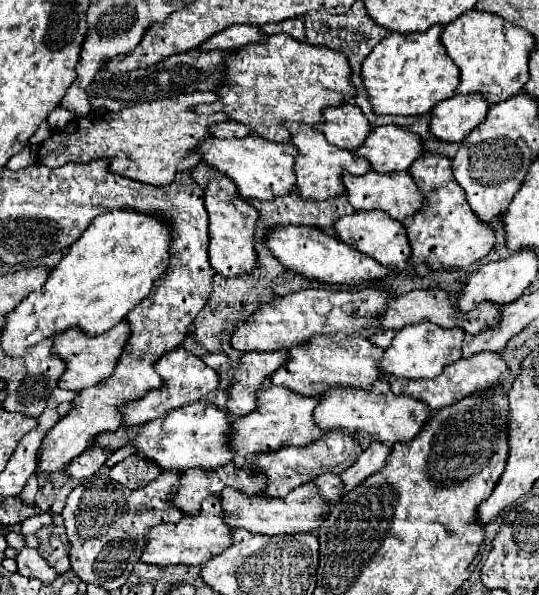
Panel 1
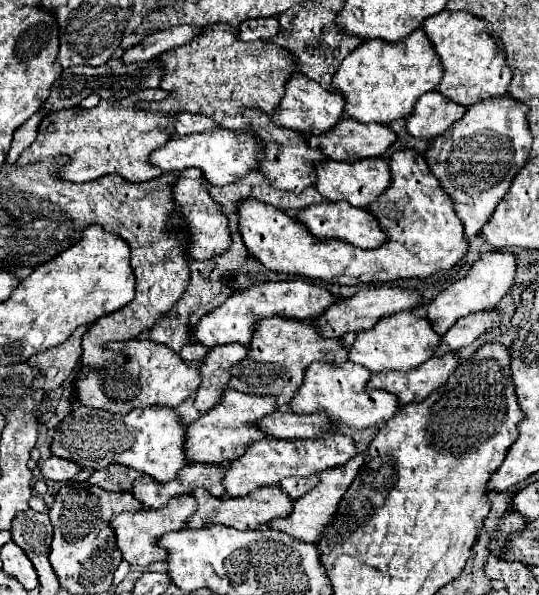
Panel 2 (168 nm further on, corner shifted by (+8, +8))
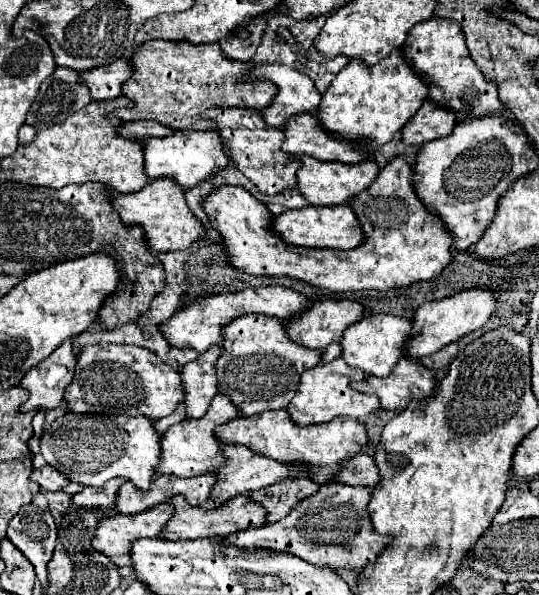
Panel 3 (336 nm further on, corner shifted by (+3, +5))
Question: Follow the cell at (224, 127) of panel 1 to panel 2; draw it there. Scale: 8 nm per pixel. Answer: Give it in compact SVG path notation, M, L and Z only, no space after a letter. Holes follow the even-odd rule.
M182 112L178 116L174 116L174 124L172 124L172 134L174 136L186 136L186 134L194 134L194 132L204 132L204 130L212 130L218 128L214 122L210 122L210 118L202 116L202 114L190 114L190 112Z

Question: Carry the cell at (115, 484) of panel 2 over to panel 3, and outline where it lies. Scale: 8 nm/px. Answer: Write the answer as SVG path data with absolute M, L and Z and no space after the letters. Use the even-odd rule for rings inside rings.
M119 477L115 481L107 481L107 485L103 487L85 487L83 491L75 493L73 495L73 505L75 507L99 507L99 509L109 509L115 505L117 501L117 493L119 493L119 487L125 483L127 479Z

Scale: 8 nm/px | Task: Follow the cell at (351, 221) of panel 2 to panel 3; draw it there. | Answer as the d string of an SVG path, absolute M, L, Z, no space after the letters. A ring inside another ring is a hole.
M349 205L337 207L303 207L295 211L285 211L273 219L273 229L291 245L301 247L331 247L331 249L355 249L365 243L365 231L359 225L353 209Z

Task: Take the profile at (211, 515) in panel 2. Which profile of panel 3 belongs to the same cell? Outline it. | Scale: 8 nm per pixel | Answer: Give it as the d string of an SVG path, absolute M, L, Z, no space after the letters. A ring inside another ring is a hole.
M175 495L171 499L171 503L175 505L175 513L163 529L163 537L171 539L171 541L203 539L203 537L227 537L231 533L237 533L239 529L265 525L265 517L267 517L267 509L263 505L259 505L257 501L253 501L251 497L247 497L247 495L233 497L231 501L227 501L227 505L221 505L221 507L215 507L215 509L193 507L193 505L187 503L187 499L183 495Z

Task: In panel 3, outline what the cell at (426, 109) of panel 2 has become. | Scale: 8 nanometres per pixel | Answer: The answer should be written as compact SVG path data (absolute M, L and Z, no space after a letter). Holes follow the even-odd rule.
M425 99L421 109L413 115L413 119L401 129L403 143L423 145L427 141L449 135L453 127L455 127L455 113L437 105L433 107L431 101Z

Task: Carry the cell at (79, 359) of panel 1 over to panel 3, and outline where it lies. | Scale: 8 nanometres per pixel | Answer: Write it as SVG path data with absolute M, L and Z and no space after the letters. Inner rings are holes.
M67 339L55 353L27 371L27 375L21 379L21 385L29 391L29 399L23 407L29 411L37 407L55 409L63 401L65 387L73 381L75 365L77 359L73 355L71 339Z

